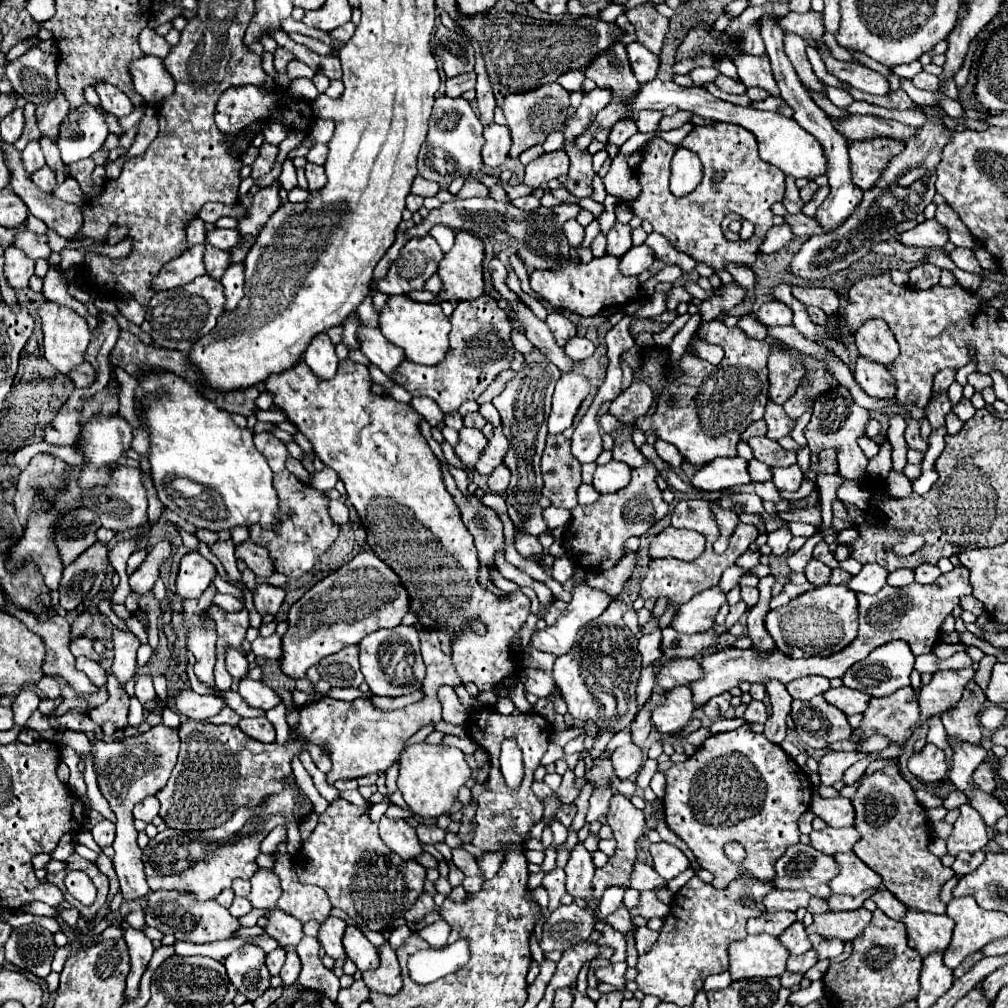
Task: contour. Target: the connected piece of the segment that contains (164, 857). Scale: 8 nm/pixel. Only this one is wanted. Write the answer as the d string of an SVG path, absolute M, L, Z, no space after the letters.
M289 780L289 786L283 794L269 798L265 806L255 810L237 810L223 826L203 830L203 832L183 832L165 828L143 848L143 864L147 874L149 888L155 890L179 890L179 894L189 894L195 900L213 900L221 890L231 888L235 878L249 880L257 872L255 858L259 856L261 840L277 826L291 818L297 800L293 786L295 780Z

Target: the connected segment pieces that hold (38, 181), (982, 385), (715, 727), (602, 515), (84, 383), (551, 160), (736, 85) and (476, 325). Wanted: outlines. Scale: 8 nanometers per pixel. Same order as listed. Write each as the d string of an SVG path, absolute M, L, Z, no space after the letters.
M43 166L41 170L37 170L37 172L31 176L31 180L35 182L35 186L37 186L39 190L43 190L43 192L47 192L47 194L51 194L51 192L55 190L55 186L57 186L57 182L55 182L55 172L53 172L49 166Z
M973 372L973 374L969 374L969 384L977 390L977 392L981 392L981 390L985 390L985 388L989 388L993 382L991 382L991 376L989 374L977 374L977 372Z
M733 718L733 720L717 720L711 724L709 728L709 734L717 734L717 732L725 732L725 730L735 730L743 724L743 718Z
M649 462L647 466L633 470L633 478L627 488L601 496L591 506L575 506L571 510L571 522L565 532L563 548L577 568L595 574L611 570L623 556L625 542L631 536L643 536L657 522L657 518L665 518L669 514L669 504L663 502L661 490L655 484L655 476L657 470L653 462Z
M85 362L85 366L79 366L79 370L75 370L75 374L71 374L69 378L75 382L77 388L89 388L89 386L93 386L97 372L89 362Z
M555 150L555 152L539 156L537 160L529 162L525 166L523 184L531 186L531 188L539 188L539 186L547 184L547 180L567 174L567 170L569 170L569 156L563 150Z
M719 74L719 76L717 76L715 86L717 86L719 90L727 92L727 94L745 94L745 90L747 90L741 82L735 82L735 80L731 80L731 78L723 76L723 74Z
M479 296L471 302L457 302L451 314L451 332L449 332L449 354L439 366L419 366L413 362L403 362L399 374L393 378L403 384L413 396L433 398L445 414L457 412L459 406L467 400L477 400L479 394L513 362L513 342L511 338L511 320L497 300L491 296Z

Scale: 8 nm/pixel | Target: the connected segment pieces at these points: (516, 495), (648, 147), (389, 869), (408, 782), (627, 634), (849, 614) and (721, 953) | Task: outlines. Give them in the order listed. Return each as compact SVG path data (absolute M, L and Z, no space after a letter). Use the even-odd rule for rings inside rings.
M539 350L525 354L525 366L517 372L517 376L507 384L507 388L493 398L493 406L501 414L503 432L509 438L509 452L505 458L505 466L511 470L511 482L507 486L507 508L509 518L513 524L523 526L529 534L539 536L547 530L543 518L541 518L541 454L545 450L545 438L547 438L547 418L551 412L551 396L557 380L561 378L561 372L555 364L551 364Z
M727 122L697 126L683 140L683 146L695 152L703 166L703 178L693 192L681 198L671 194L669 178L675 148L663 138L653 136L643 146L641 162L633 168L641 184L641 192L637 198L623 200L621 204L629 206L637 218L649 220L655 232L663 234L677 250L689 254L701 264L707 264L715 270L725 270L727 264L753 266L761 252L765 234L773 226L771 206L783 200L785 174L759 158L757 140L749 130L743 130L741 126L731 126ZM727 212L737 212L745 220L753 222L755 232L749 240L731 242L723 236L721 220L727 216Z
M341 798L319 816L317 828L293 860L299 882L321 886L335 908L341 908L351 920L373 932L383 932L393 920L403 918L423 894L425 868L417 860L399 866L397 862L403 860L391 854L379 838L377 824L369 820L369 808L353 806Z
M425 742L409 746L407 752L399 758L399 780L397 788L403 794L409 810L425 820L439 818L447 814L457 800L459 788L471 778L471 768L465 762L465 754L457 748L443 748L443 746L429 746Z
M613 600L607 612L579 630L573 648L559 656L553 666L553 678L567 700L569 714L583 722L591 718L599 722L601 730L615 728L619 732L637 716L635 688L641 672L641 654L637 650L637 638L621 620L625 610L627 604L623 600Z
M819 586L785 606L767 614L767 630L775 638L775 646L791 658L831 656L857 638L857 598L847 586Z
M741 874L723 890L715 890L711 884L705 884L699 876L693 876L675 894L675 898L671 902L671 912L665 916L663 928L659 930L659 940L645 954L639 956L639 962L637 962L639 976L635 978L635 982L639 984L639 990L643 994L657 996L663 1002L675 1002L679 1006L693 1004L693 998L695 998L697 990L703 988L705 978L711 974L719 974L719 972L727 970L727 966L729 966L729 962L727 962L729 942L741 940L747 936L745 922L747 922L747 918L753 918L753 916L759 916L765 912L763 894L771 892L771 888L773 888L773 884L769 880L757 880L757 878L751 878L749 874Z

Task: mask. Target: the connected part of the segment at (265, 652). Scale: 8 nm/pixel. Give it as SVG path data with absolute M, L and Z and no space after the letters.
M271 634L267 638L259 636L253 642L253 654L257 658L263 658L263 660L277 660L279 650L281 650L281 636L279 634Z

